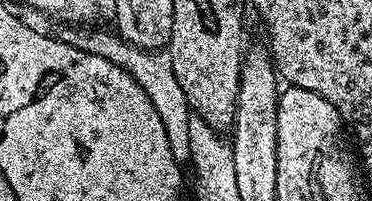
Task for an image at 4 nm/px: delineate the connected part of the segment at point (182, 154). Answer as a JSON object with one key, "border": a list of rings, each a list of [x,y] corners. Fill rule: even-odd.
{"border":[[[63,26],[57,32],[59,40],[74,48],[85,50],[86,53],[106,58],[115,66],[121,67],[128,72],[149,96],[153,102],[154,109],[161,114],[162,125],[165,126],[166,137],[169,138],[170,149],[173,156],[180,164],[190,161],[189,154],[189,118],[192,112],[188,106],[188,98],[181,84],[173,73],[171,55],[165,50],[144,49],[133,46],[127,40],[114,31],[93,30],[94,28],[82,28],[79,26]]]}

